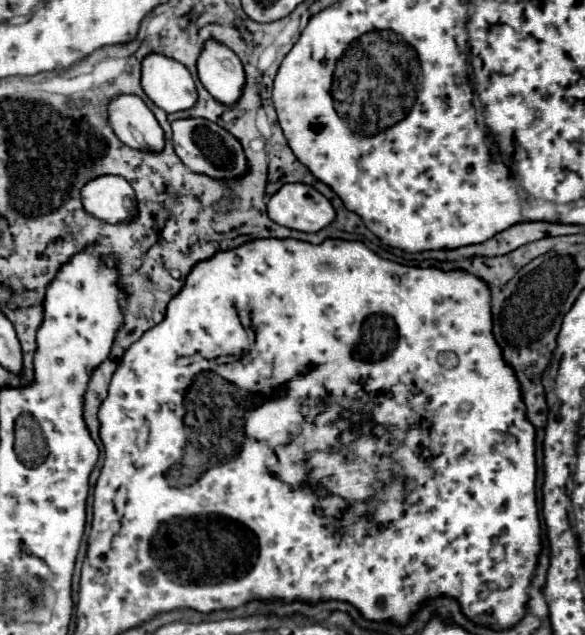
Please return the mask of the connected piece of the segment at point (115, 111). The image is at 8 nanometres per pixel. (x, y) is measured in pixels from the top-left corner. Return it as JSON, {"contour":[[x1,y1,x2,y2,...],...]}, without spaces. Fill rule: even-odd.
{"contour":[[118,96,108,106,116,136,134,150,162,152,164,132,152,110,138,96]]}

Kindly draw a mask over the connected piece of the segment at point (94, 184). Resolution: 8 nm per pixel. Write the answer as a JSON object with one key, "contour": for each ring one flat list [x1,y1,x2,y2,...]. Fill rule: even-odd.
{"contour":[[120,176,90,180,82,188,82,204,88,214,108,224,134,222,138,216,134,188]]}

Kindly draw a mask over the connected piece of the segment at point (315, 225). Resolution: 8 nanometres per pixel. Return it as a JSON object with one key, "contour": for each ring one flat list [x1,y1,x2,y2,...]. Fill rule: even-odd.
{"contour":[[290,184,282,186,282,190,268,200,268,216,292,230,318,232,334,220,336,212,328,198,312,186]]}

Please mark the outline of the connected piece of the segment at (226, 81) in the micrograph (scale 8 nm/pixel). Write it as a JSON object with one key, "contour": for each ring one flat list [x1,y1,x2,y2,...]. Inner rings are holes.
{"contour":[[206,42,198,58,198,76,204,88,226,106,234,106,244,90,246,74,240,58,218,42]]}

